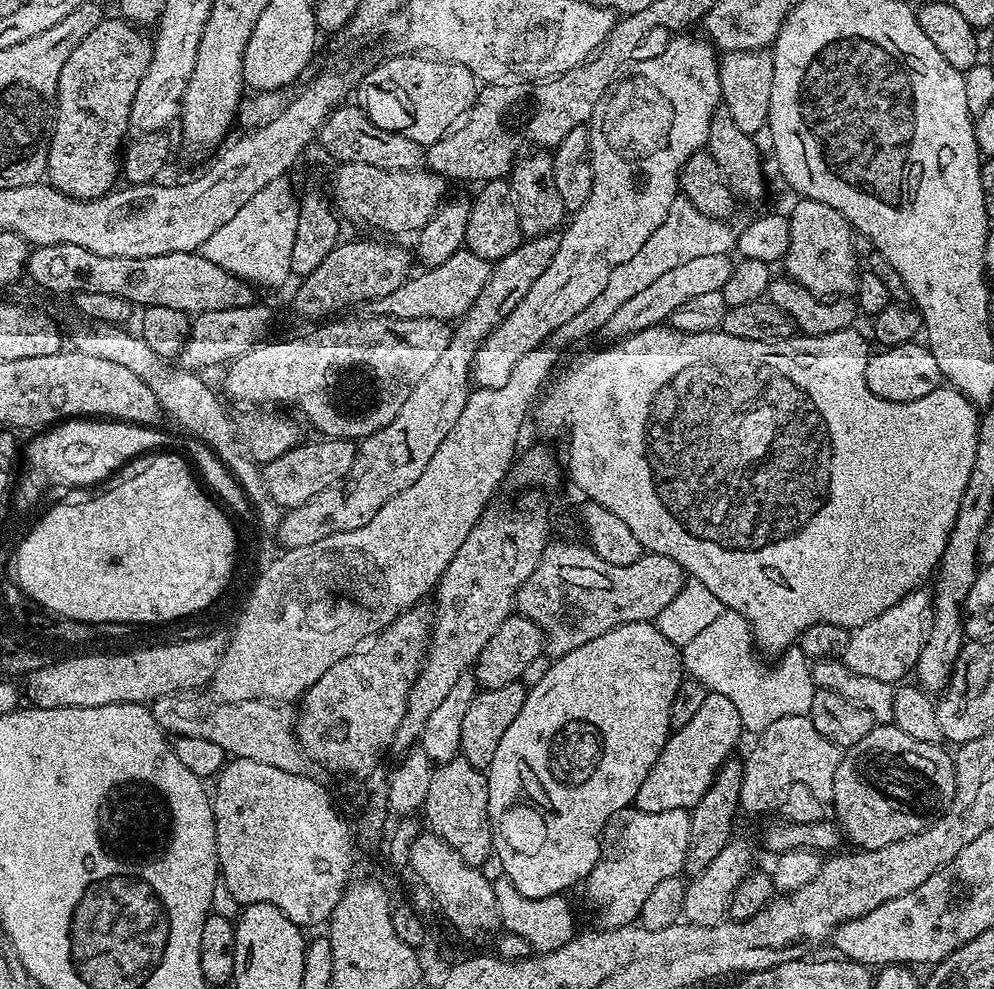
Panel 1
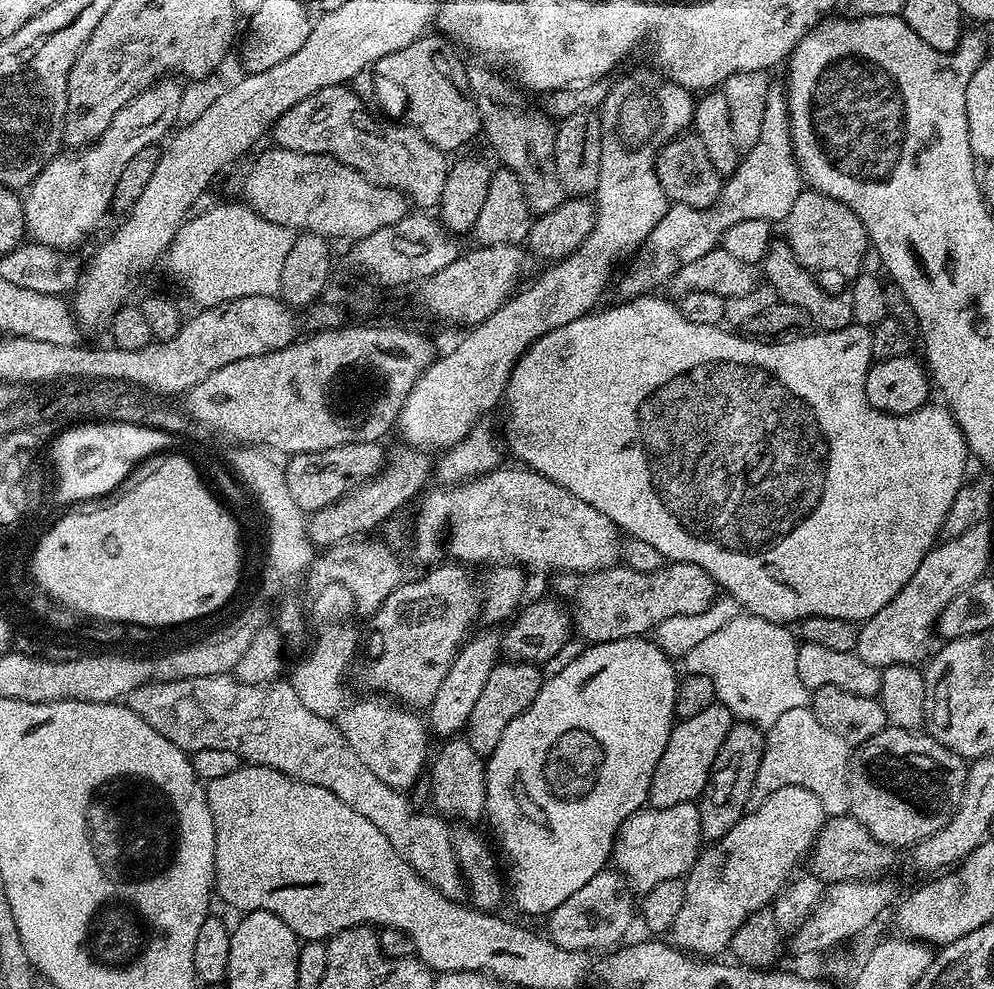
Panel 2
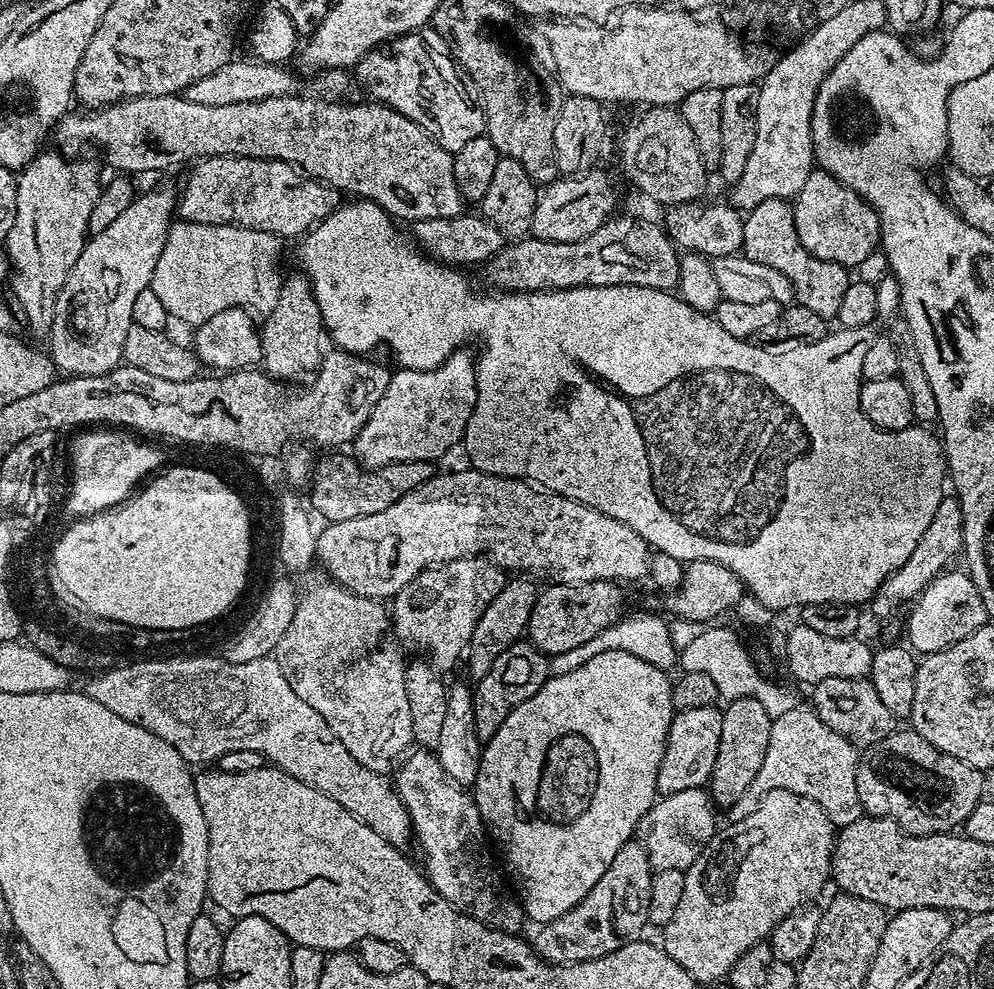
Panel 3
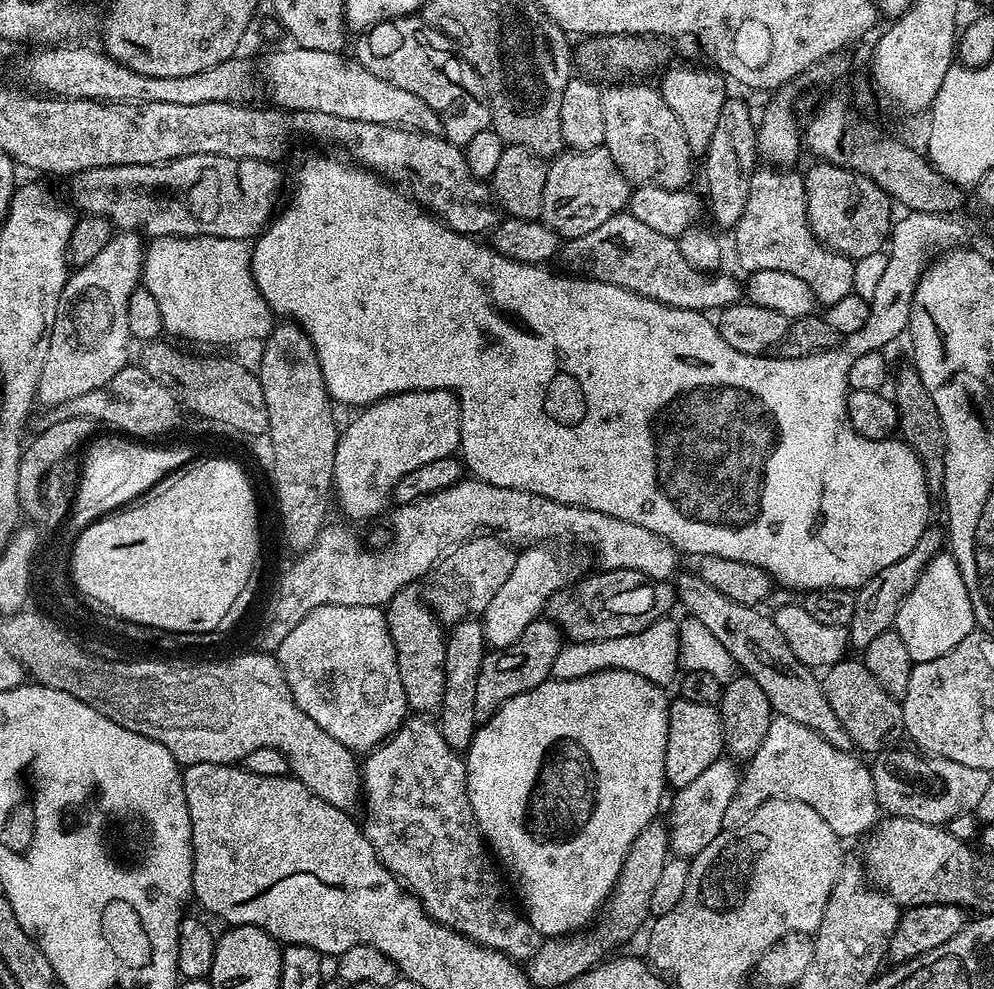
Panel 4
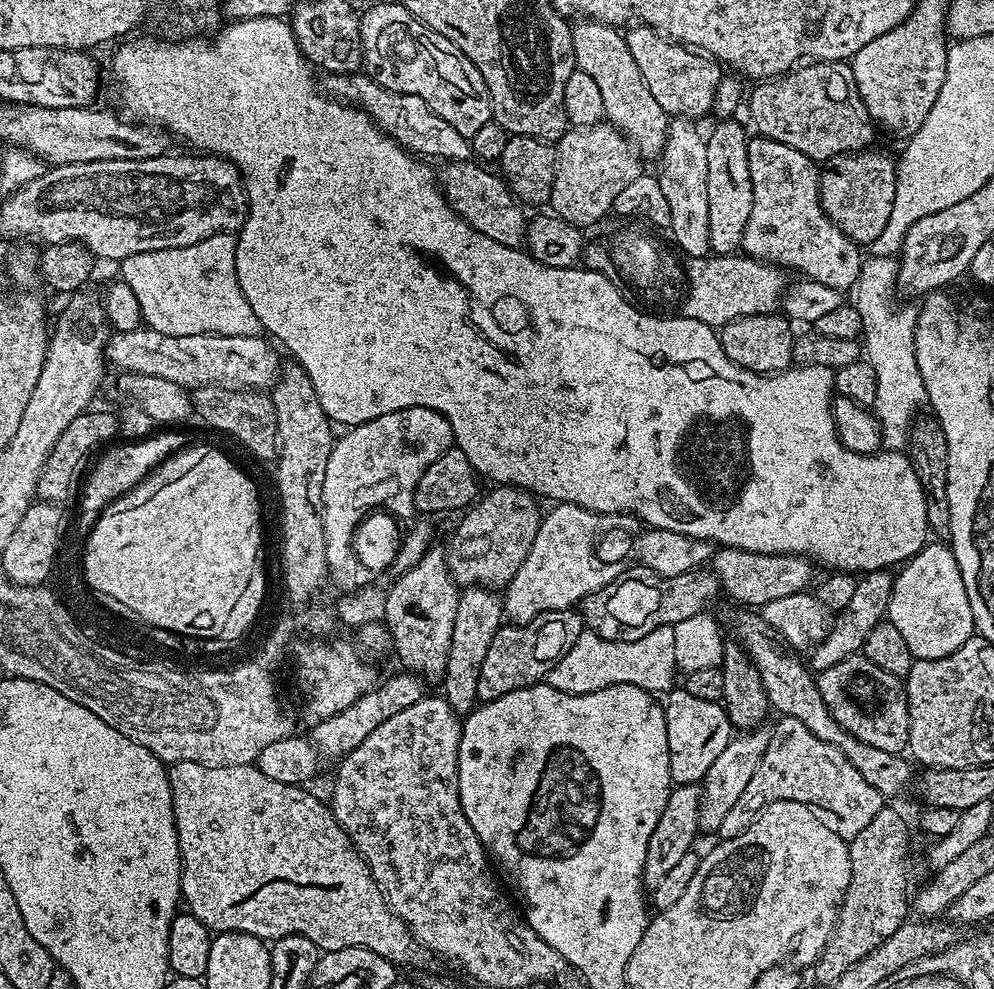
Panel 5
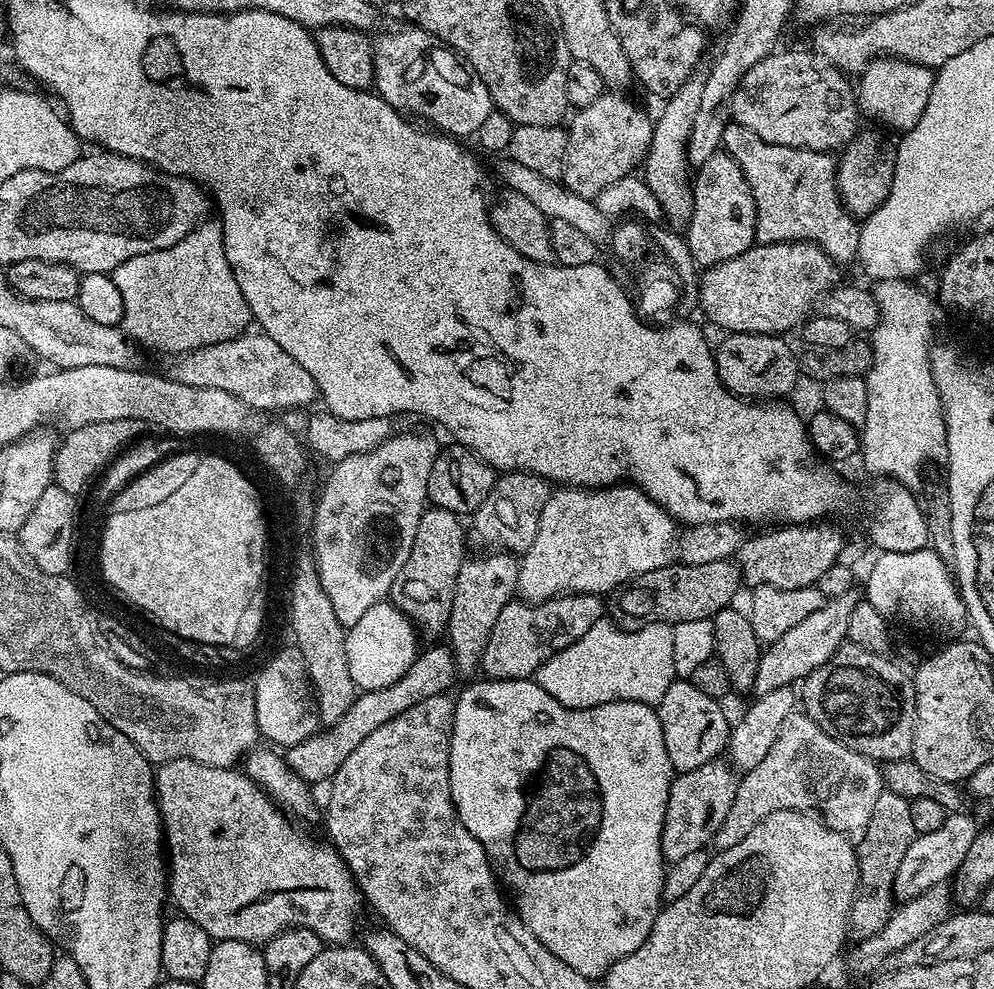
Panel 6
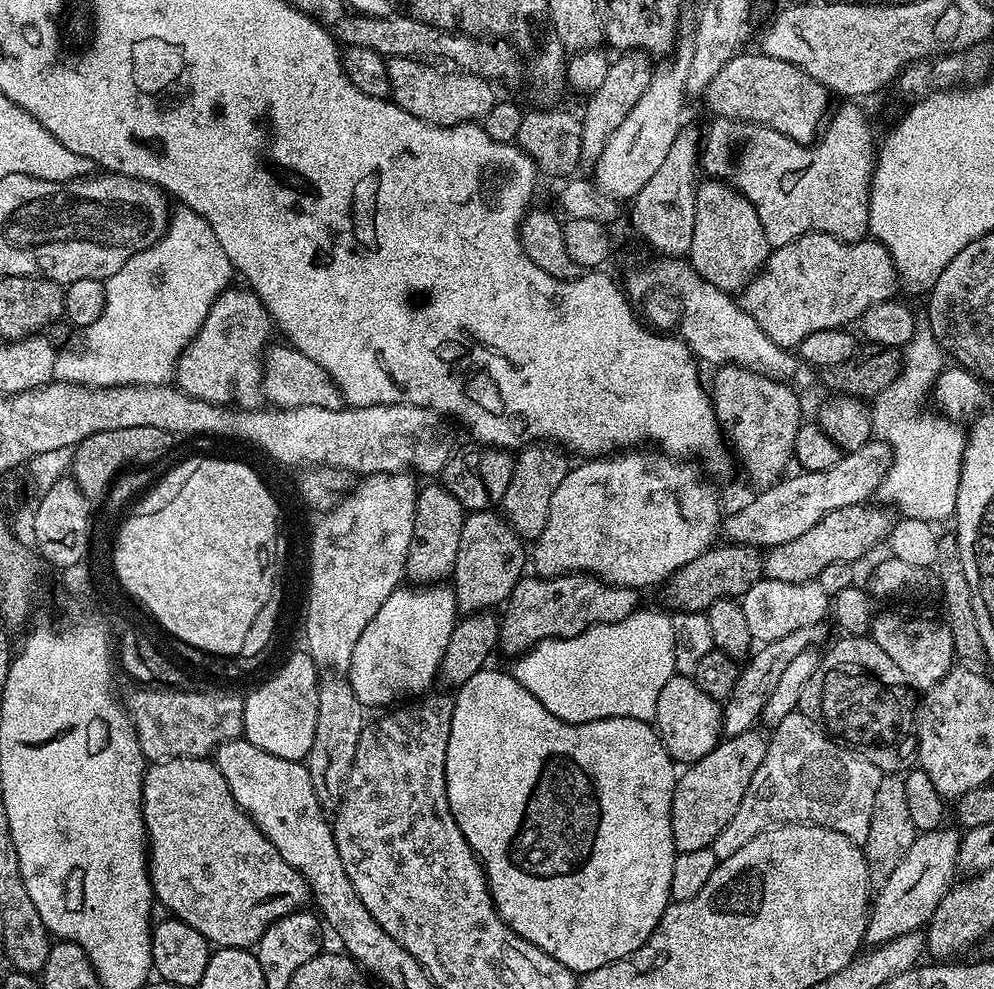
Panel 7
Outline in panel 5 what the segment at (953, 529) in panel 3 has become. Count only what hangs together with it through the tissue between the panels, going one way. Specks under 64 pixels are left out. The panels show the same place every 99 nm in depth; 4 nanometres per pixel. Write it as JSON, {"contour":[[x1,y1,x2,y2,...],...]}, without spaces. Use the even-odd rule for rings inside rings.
{"contour":[[881,570,879,572,863,573,857,579,854,594,850,597,846,610,842,610,832,621,830,634,826,634,823,642,807,653,806,663,813,673,819,674,830,670,830,666,838,666,838,662,857,655,863,649,866,634,870,634,870,630,874,626,878,626,880,621,888,615,893,577,891,571]]}

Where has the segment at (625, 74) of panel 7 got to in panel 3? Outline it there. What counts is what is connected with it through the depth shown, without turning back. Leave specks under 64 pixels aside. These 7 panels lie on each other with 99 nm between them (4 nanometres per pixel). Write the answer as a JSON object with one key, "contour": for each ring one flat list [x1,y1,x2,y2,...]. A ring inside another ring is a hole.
{"contour":[[589,170,571,178,557,178,539,193,531,235,537,240,550,242,578,242,598,230,607,220,613,219,616,192,601,170]]}

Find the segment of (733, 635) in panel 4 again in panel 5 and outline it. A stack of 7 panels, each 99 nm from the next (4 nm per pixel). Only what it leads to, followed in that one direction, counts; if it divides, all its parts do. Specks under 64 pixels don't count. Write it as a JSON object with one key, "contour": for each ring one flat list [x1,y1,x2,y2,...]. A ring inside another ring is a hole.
{"contour":[[752,610,736,611,740,612,734,613,728,624,736,635,733,636,735,643,743,646,754,666,758,666,758,674,762,678,762,686,766,689,771,711,780,716,798,718,798,722,802,722,802,726,806,726,806,730,810,730,814,738,822,738,822,742,830,742,830,746,842,750,842,754,850,758,850,766,854,766,854,770,858,770,858,774,862,774,862,778,866,778,866,782,870,782,870,786,874,786,874,790,878,790,880,796,891,798,902,795,907,790,908,783,911,780,913,783,913,765,907,759,904,761,905,757,899,752,887,752,878,750,878,746,866,746,866,742,842,730,842,726,834,722,834,716,822,702,822,694,816,685,816,676,807,663,801,657,800,660,796,657,799,655,766,623,763,615]]}

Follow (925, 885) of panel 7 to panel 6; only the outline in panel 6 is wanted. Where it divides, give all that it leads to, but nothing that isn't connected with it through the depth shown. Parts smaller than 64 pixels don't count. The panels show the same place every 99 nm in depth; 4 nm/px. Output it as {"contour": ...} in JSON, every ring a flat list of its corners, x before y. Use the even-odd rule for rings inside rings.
{"contour":[[961,810,949,814,939,830,934,830,931,834,917,834,914,842,910,842,910,850,906,850,906,855,898,866,898,874,894,874,892,894,897,901,905,902,918,898,920,894,930,890,930,886,938,886,955,877,958,866,962,866,970,846,974,846,978,831,975,818,967,816,966,813,967,811]]}

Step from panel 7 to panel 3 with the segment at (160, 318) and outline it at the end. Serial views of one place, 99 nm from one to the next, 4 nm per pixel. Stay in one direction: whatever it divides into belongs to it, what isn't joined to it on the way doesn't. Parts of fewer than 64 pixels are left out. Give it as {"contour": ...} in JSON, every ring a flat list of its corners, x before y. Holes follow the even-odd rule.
{"contour":[[183,218,177,219,168,231,166,246,162,246,162,258,158,258,158,266,154,266,151,287,154,294,158,294,162,306,166,306,169,317,189,326,206,322,227,308,252,309,266,314,278,302,280,293,280,244,281,237,262,230,239,228,233,224,195,224]]}

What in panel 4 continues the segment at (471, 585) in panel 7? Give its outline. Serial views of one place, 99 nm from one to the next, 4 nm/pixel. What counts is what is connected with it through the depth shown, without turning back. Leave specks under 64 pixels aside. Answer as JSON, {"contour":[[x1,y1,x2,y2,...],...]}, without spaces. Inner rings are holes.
{"contour":[[469,618,451,625,444,641,446,646,446,694,442,694,442,706,438,713,438,723,442,738,451,748,466,750,478,727,474,714,475,688,478,686,478,670,486,655,484,626,479,619]]}

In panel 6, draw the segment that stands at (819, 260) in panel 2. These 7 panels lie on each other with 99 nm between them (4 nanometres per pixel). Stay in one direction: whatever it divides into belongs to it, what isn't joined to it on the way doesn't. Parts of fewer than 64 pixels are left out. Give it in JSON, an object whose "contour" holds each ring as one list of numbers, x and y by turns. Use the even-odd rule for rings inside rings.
{"contour":[[857,131,856,137,845,144,836,165,836,185,840,201,851,216,863,218,874,214,890,194,894,182,896,144,888,141,880,132]]}

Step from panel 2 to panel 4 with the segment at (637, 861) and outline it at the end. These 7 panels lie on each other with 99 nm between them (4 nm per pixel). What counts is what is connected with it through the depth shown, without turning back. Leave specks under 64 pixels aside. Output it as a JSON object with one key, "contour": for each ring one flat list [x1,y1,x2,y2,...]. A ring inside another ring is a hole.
{"contour":[[721,758,714,761,694,782,690,782,675,793,672,800,672,809,668,812,668,846,677,857,691,858,697,856,718,834,724,831,722,817,726,814,726,806,730,806,730,798,740,785,741,769,731,759]]}

